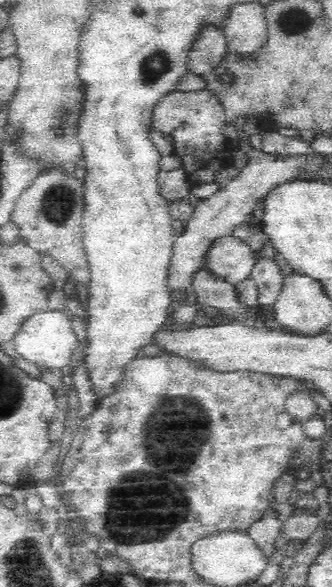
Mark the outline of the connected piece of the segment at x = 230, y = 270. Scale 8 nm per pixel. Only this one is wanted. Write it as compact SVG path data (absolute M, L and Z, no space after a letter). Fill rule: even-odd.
M228 234L210 244L204 267L214 277L235 285L251 274L255 252L244 240Z

